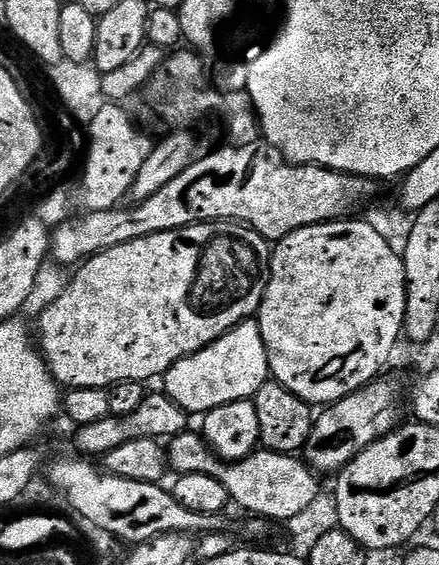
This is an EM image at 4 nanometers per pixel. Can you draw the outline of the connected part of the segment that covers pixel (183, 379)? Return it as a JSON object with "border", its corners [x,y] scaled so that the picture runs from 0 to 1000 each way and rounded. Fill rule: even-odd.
{"border":[[[583,566],[556,568],[490,607],[408,635],[376,658],[371,692],[433,735],[465,735],[508,713],[565,710],[615,673],[608,614]]]}

